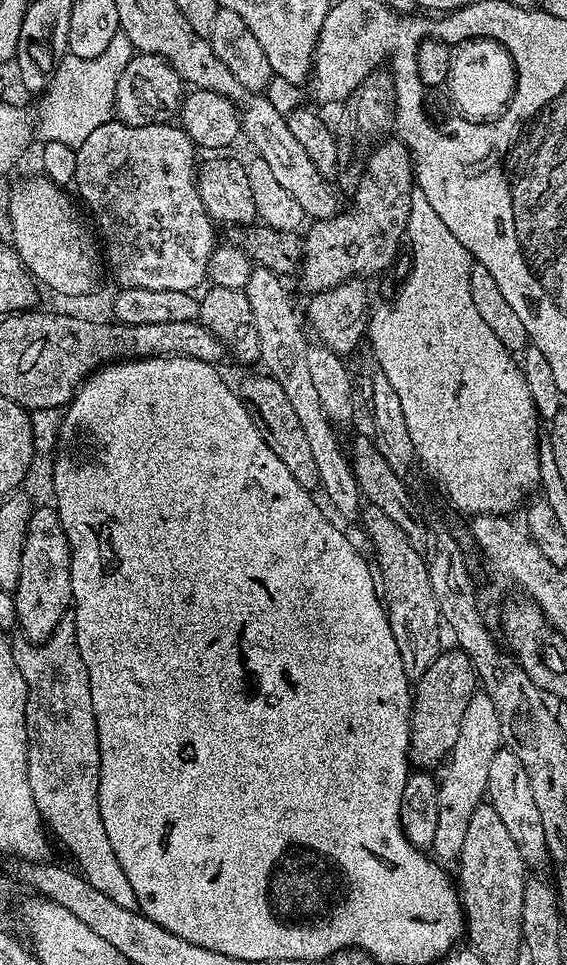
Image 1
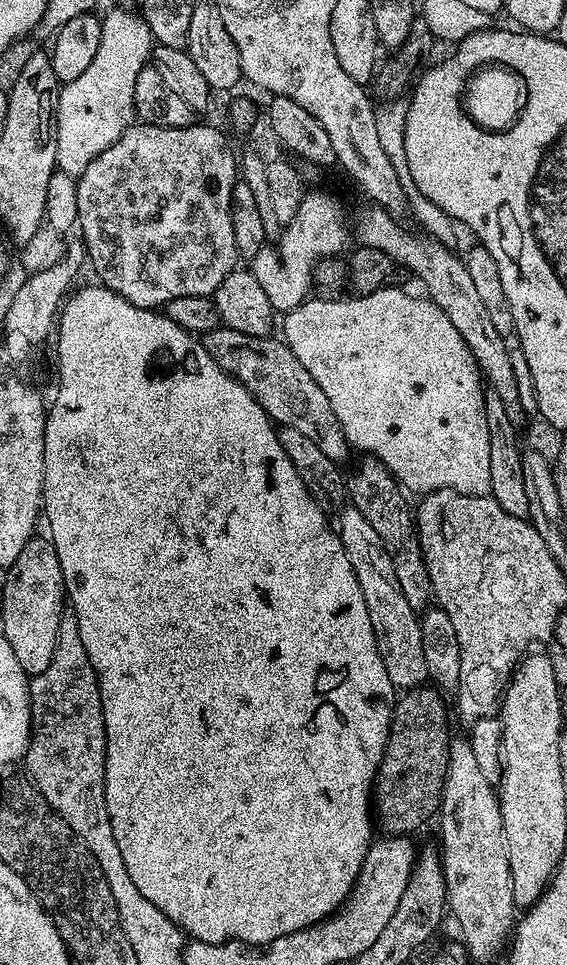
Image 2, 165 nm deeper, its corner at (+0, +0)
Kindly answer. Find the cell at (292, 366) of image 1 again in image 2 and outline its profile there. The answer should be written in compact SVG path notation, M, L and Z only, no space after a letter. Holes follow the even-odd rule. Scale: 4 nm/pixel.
M345 506L340 509L338 519L342 550L346 550L346 558L350 558L350 567L354 569L354 578L358 578L358 586L362 586L366 614L370 614L370 626L378 642L378 654L382 654L382 662L386 662L386 674L390 674L392 687L396 690L419 688L428 680L426 654L422 654L420 616L417 609L406 602L402 586L398 586L398 574L394 570L392 556L386 554L382 538L378 538L374 526L366 522L366 514L362 514L362 510Z

